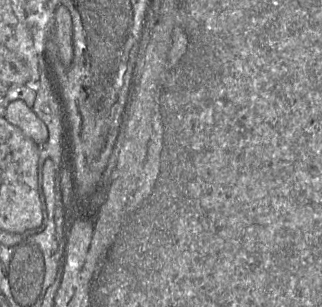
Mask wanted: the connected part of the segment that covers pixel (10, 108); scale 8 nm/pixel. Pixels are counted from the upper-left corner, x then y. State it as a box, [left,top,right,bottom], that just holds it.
[4,99,48,146]

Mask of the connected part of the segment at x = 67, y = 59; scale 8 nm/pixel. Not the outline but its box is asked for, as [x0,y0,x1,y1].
[49,5,73,68]

